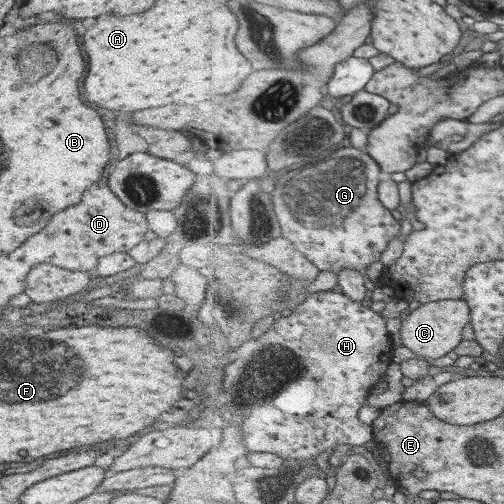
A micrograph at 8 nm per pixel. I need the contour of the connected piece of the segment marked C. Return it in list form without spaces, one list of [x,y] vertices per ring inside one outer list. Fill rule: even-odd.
[[[465,299],[441,300],[421,304],[411,313],[403,315],[401,327],[401,342],[403,347],[409,348],[414,356],[425,358],[441,358],[449,352],[454,352],[463,342],[463,330],[472,322],[471,307]]]

